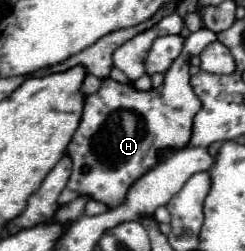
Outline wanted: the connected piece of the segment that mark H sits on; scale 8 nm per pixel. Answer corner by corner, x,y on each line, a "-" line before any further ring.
205,27
191,33
159,87
137,91
133,85
117,83
107,77
97,93
85,97
81,123
67,147
67,155
73,159
73,171
59,195
59,205
87,195
111,209
119,207
127,201
131,185
163,163
163,159
159,159
161,151
181,151
187,147
191,141
191,123
201,107
199,97
189,83
189,59
201,55
213,41
217,41
217,35

